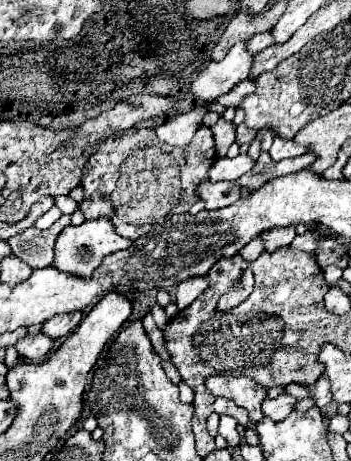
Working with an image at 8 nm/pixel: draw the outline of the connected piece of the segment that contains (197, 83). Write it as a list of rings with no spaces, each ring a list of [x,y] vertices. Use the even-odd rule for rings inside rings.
[[[245,42],[235,44],[223,60],[211,60],[209,66],[191,80],[189,92],[199,102],[215,100],[219,94],[229,92],[237,82],[247,80],[253,58],[255,56],[245,52]]]

